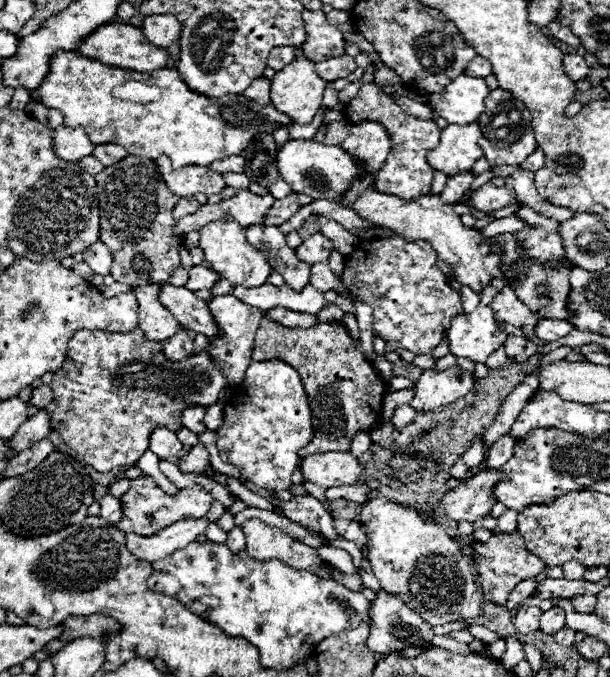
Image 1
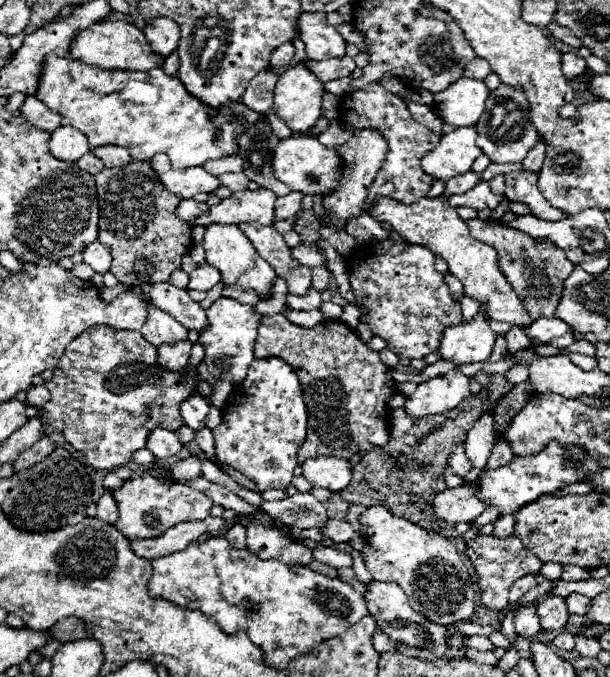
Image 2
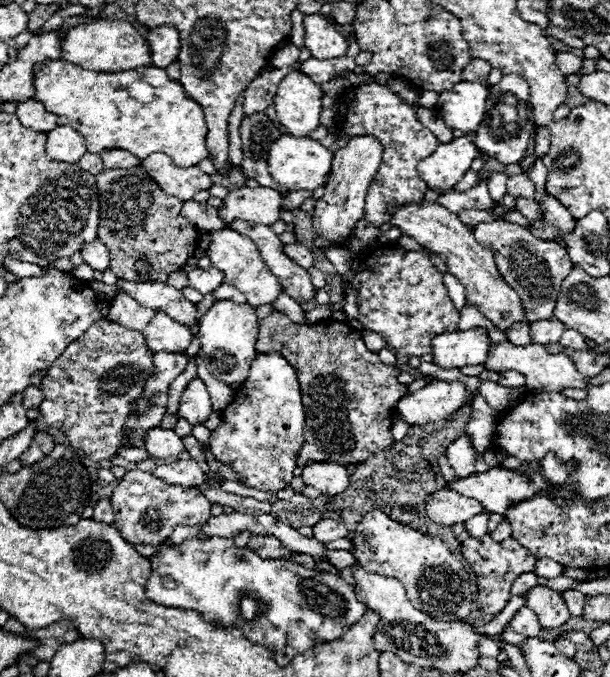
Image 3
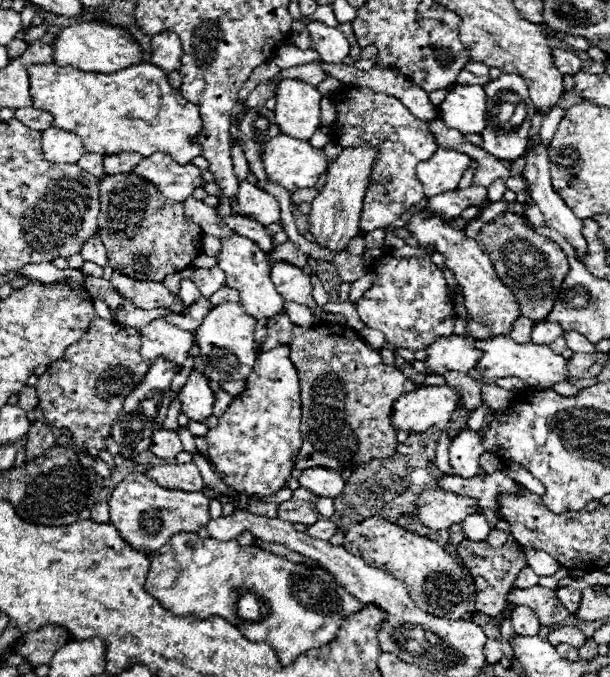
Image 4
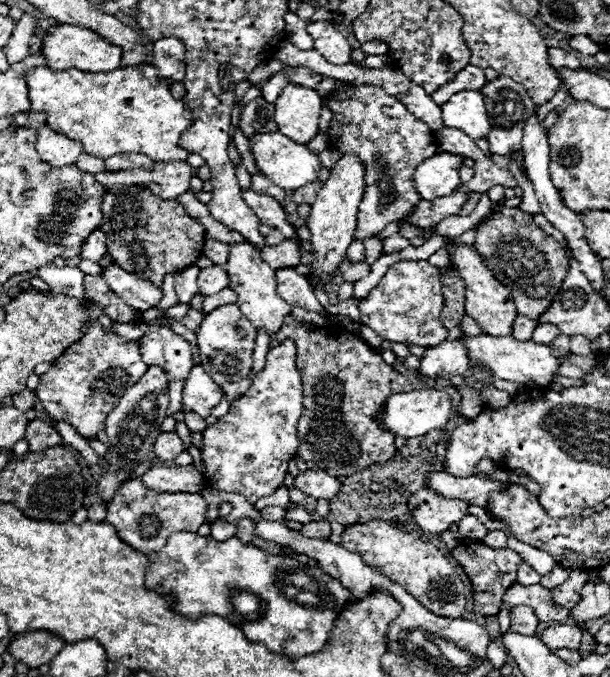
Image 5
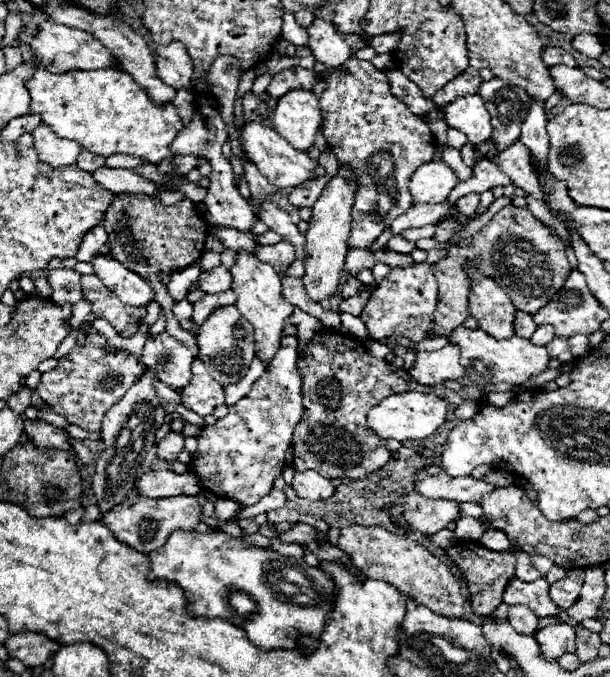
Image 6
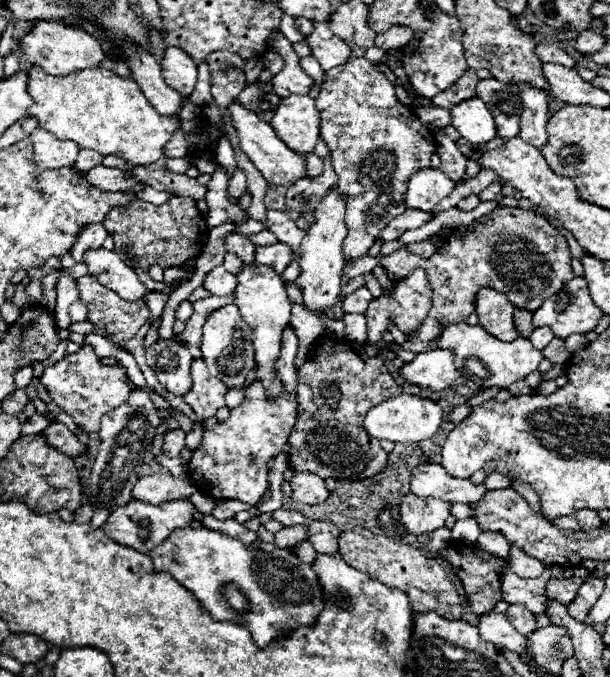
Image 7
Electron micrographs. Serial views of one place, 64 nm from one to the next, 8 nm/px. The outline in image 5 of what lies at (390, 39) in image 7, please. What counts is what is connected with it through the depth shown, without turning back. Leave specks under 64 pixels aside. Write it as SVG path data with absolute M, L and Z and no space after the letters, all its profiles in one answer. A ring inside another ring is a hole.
M374 40L374 42L362 44L360 50L366 52L366 54L386 54L388 52L388 44L386 42L380 42L380 40Z

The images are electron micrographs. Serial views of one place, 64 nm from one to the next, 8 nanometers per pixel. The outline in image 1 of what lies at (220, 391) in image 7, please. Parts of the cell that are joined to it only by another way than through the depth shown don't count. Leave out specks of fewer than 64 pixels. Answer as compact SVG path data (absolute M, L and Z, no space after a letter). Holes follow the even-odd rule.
M190 406L190 408L186 408L186 412L182 412L182 424L184 424L184 428L192 430L194 434L200 434L206 430L204 416L206 416L206 408Z

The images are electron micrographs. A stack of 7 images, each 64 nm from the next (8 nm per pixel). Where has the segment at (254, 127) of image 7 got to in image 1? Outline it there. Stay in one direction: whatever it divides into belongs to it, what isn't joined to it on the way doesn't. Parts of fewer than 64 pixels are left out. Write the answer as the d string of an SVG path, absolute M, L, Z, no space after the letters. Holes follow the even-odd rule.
M288 140L278 148L276 166L282 180L286 180L294 192L308 194L314 200L338 200L358 176L358 164L350 154L346 154L340 146L324 146L314 140Z

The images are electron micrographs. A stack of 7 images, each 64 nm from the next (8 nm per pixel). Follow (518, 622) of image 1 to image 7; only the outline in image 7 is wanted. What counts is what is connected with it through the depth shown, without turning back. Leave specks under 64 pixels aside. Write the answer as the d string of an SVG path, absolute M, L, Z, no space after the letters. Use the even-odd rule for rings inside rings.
M510 604L508 610L506 610L506 618L524 636L536 630L536 616L526 606L522 606L522 604Z

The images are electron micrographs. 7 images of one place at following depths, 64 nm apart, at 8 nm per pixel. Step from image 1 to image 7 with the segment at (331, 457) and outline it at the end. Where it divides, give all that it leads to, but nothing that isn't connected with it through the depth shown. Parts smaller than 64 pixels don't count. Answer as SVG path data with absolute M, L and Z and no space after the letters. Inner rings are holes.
M296 472L290 478L290 486L292 486L292 500L298 504L320 504L322 500L328 498L328 490L322 478L308 474L308 472Z

